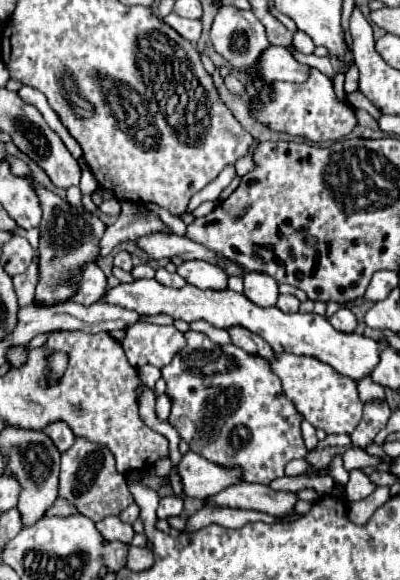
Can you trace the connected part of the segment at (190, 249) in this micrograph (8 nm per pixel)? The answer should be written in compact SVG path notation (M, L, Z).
M150 233L144 237L138 237L138 247L142 247L150 259L170 259L170 257L180 257L182 261L188 259L202 259L208 263L218 265L226 275L244 275L244 269L234 263L228 257L222 257L220 253L190 241L188 237L178 237L178 235L166 235L166 233Z

